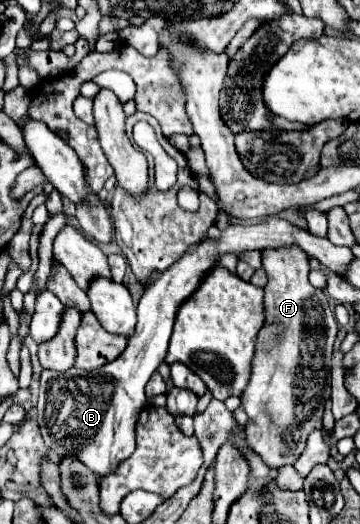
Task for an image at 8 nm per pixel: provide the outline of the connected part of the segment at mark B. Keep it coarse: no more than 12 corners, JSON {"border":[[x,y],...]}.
{"border":[[231,223],[145,287],[127,349],[91,371],[43,369],[49,451],[97,483],[135,451],[145,385],[181,303],[221,255],[273,247]]}

